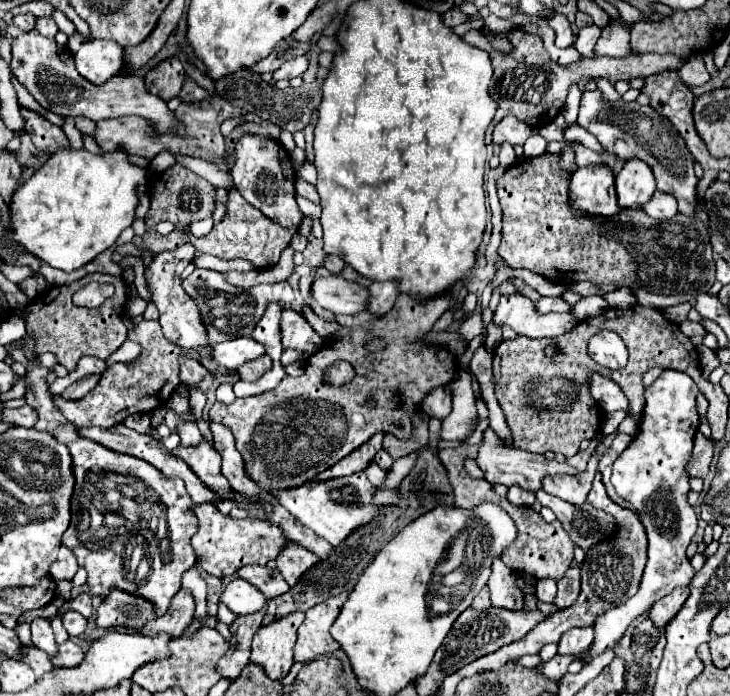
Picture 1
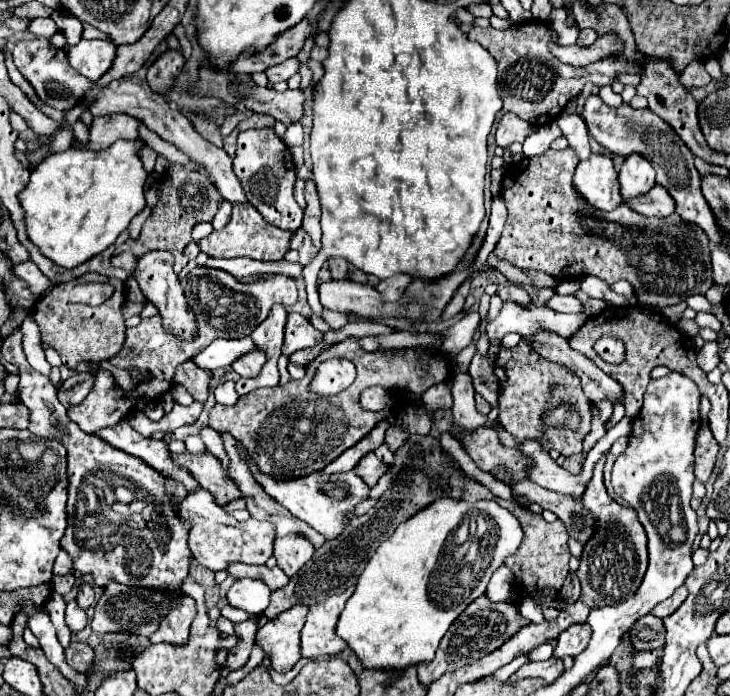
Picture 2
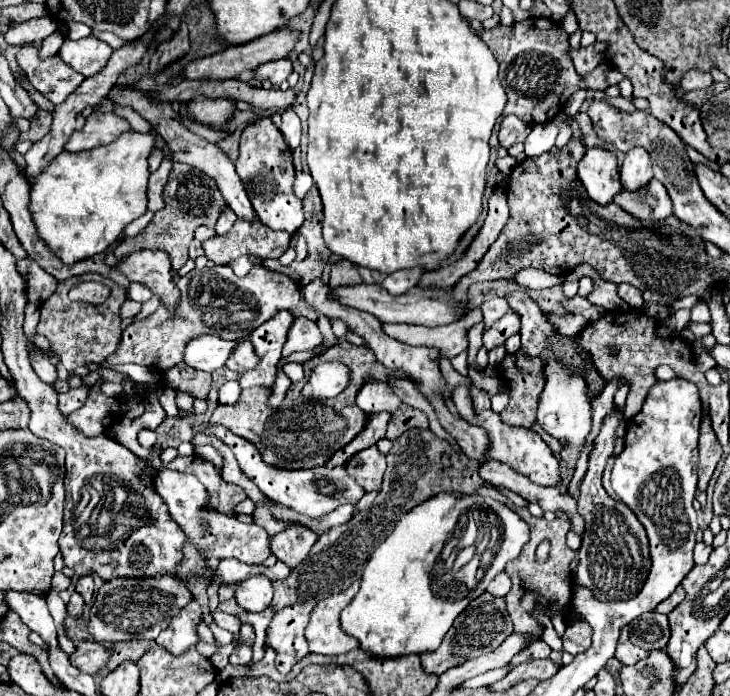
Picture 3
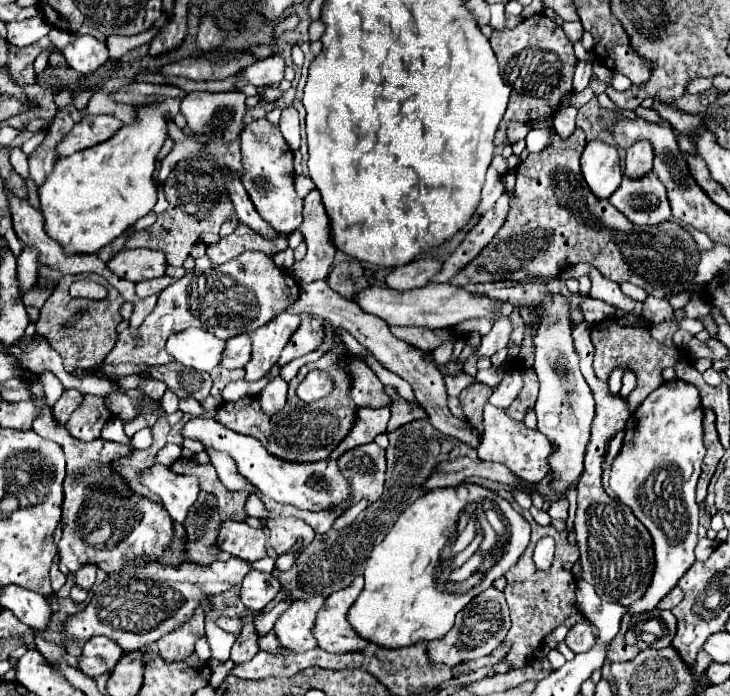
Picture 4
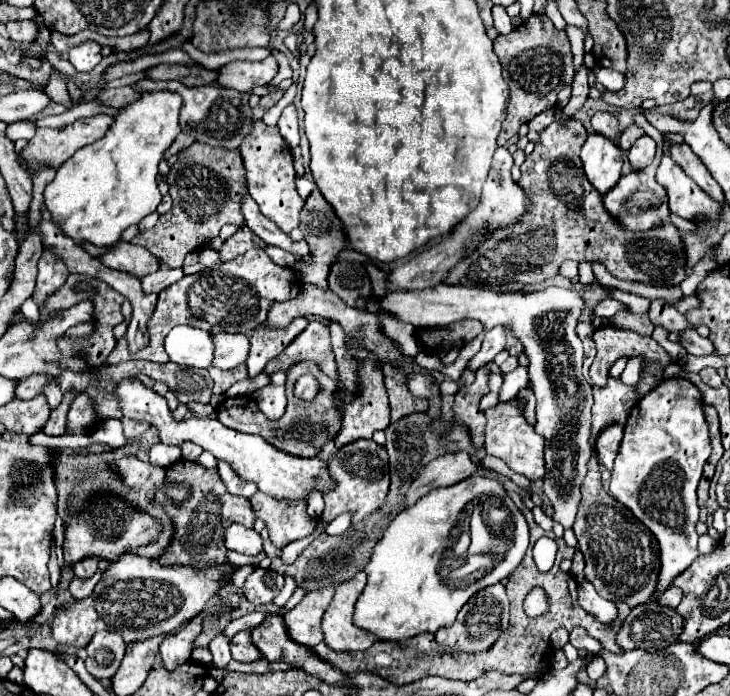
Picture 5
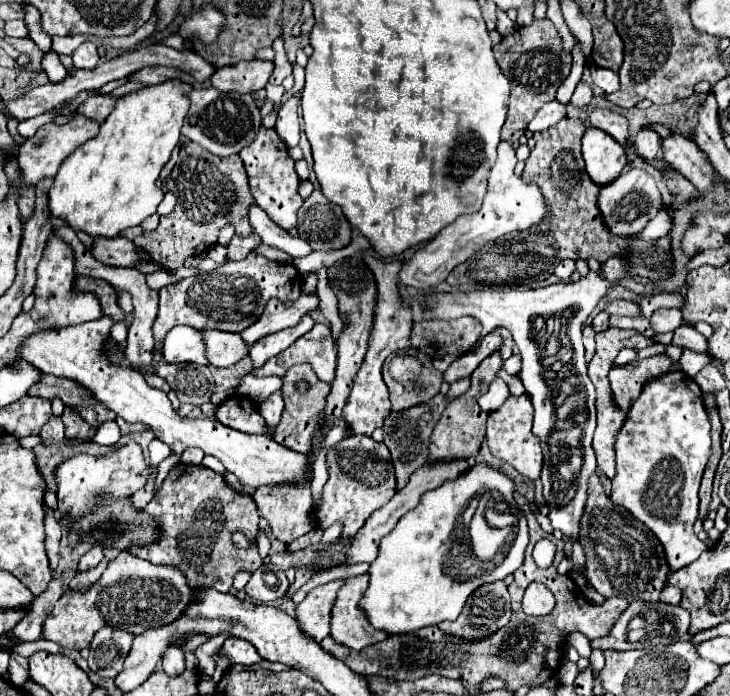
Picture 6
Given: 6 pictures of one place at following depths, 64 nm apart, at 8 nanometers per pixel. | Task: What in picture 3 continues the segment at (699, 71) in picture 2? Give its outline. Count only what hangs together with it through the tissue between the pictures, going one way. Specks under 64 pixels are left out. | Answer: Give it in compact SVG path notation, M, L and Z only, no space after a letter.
M690 70L688 74L684 74L682 78L682 90L684 92L692 92L692 90L706 90L712 84L712 76L706 72L698 72L698 70Z

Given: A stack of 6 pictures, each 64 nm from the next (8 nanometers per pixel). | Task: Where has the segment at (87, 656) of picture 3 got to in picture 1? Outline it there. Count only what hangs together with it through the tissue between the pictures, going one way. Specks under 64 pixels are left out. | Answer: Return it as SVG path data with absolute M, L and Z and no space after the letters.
M72 640L64 642L58 646L60 652L56 654L56 658L52 658L54 666L66 666L66 668L72 668L72 666L80 666L80 662L84 660L84 654L86 650L82 650L78 644L74 644Z

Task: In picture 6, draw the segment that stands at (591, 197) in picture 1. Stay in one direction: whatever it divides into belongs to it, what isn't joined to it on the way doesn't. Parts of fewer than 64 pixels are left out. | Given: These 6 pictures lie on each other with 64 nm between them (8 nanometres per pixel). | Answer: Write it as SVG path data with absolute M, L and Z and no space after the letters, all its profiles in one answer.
M588 126L582 138L582 156L586 162L588 176L598 184L612 182L620 176L622 168L628 164L626 148L618 144L608 132Z

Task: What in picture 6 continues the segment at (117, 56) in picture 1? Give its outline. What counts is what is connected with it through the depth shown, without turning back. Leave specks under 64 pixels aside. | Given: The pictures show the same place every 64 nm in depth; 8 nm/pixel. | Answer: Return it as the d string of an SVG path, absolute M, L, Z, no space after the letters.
M84 42L82 46L78 46L72 54L72 64L74 68L82 68L82 70L90 70L92 66L96 66L100 62L96 44L92 42Z

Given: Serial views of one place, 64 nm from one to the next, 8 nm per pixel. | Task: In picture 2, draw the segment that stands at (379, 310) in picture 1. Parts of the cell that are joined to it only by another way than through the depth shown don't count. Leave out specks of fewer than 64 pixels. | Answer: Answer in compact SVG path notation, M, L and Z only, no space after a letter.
M394 274L394 276L386 278L386 280L382 280L376 288L382 292L384 302L396 302L396 300L400 300L404 296L404 290L412 282L412 278L414 276L410 276L410 274Z

